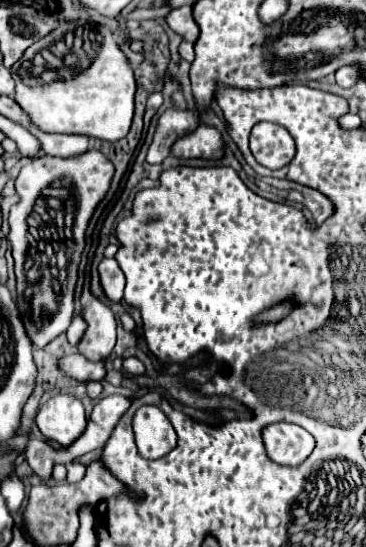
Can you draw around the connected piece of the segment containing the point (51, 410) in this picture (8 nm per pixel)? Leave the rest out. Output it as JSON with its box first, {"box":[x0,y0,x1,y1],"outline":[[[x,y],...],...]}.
{"box":[37,395,87,445],"outline":[[[55,395],[41,405],[37,413],[37,427],[43,437],[71,445],[87,427],[83,405],[73,395]]]}

